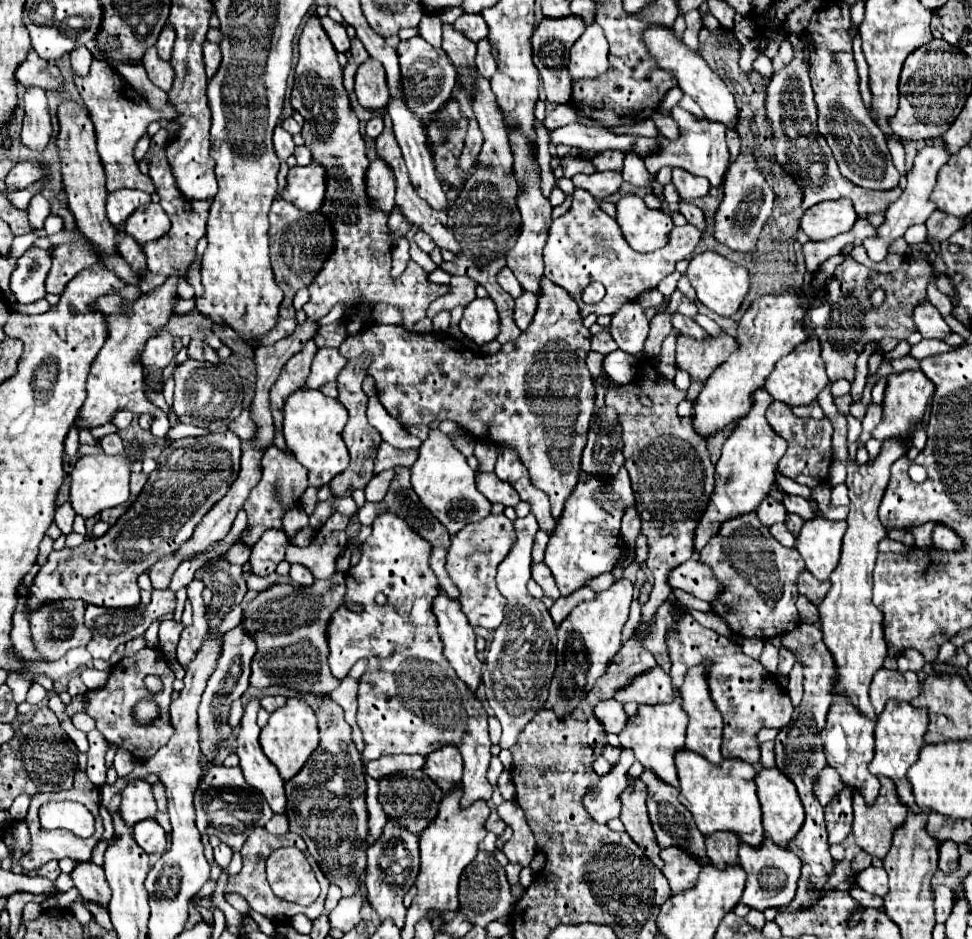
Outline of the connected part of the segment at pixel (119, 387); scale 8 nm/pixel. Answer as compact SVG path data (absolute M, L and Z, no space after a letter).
M168 277L166 283L162 287L158 287L154 293L142 295L134 303L130 303L126 313L122 311L122 299L116 299L116 295L110 295L110 297L104 295L102 299L96 299L92 303L92 309L106 317L106 341L104 341L98 357L92 363L92 369L88 375L88 397L80 409L80 415L74 423L74 427L78 427L78 429L100 427L104 423L110 423L118 411L126 409L132 413L150 413L155 419L155 428L151 428L150 432L157 437L166 435L166 431L170 429L168 415L164 411L160 411L158 407L154 407L146 399L144 387L142 387L142 381L144 381L142 365L138 361L142 357L140 353L142 353L146 339L154 331L164 329L172 315L178 279L180 277Z

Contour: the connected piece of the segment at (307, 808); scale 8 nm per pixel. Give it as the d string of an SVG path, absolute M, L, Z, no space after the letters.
M324 697L316 707L316 715L320 725L320 745L298 777L286 781L286 817L290 821L290 831L306 841L310 855L318 861L326 879L332 885L338 885L344 897L352 897L356 895L368 865L366 779L360 753L352 739L352 727L346 723L342 707L332 697Z

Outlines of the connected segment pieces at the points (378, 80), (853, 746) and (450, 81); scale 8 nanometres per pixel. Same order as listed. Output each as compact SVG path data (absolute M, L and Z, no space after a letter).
M366 59L358 67L354 91L362 107L386 107L390 93L382 63L378 63L376 59Z
M834 699L830 711L828 711L828 719L826 719L826 727L822 729L822 743L824 743L824 753L828 759L828 765L834 767L842 779L842 783L846 787L850 787L852 791L858 791L866 805L874 803L880 791L880 783L878 777L870 775L868 765L874 757L874 721L858 715L858 711L852 711L852 707L846 703L846 699Z
M420 35L408 41L402 41L398 45L398 59L400 59L402 95L404 95L406 107L422 121L422 127L426 129L434 121L434 115L452 97L452 89L456 85L456 71L454 67L450 67L450 61L446 59L446 55L442 55L442 49L432 47Z

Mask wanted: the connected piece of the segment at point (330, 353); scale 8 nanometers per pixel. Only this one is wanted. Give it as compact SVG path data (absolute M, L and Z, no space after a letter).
M322 347L314 361L312 361L312 373L308 375L306 383L300 389L320 389L322 385L330 383L336 379L338 371L346 365L346 359L340 355L338 349L334 347Z

